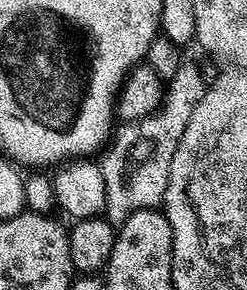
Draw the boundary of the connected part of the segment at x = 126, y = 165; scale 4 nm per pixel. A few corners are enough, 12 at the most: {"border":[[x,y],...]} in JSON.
{"border":[[182,61],[160,109],[121,123],[99,155],[103,215],[164,204],[171,157],[203,97]]}

